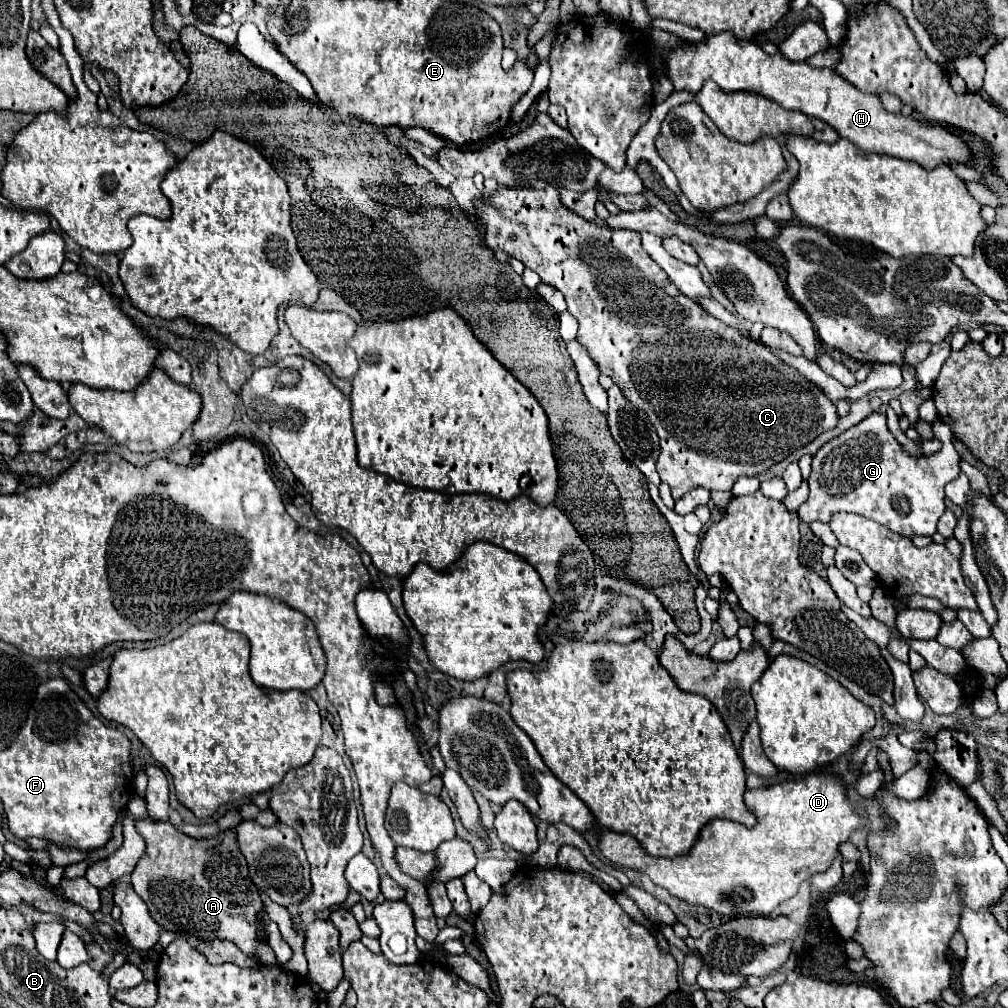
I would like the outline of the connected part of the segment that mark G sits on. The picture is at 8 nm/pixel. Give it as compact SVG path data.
M872 412L856 426L842 432L838 438L824 444L812 458L812 472L808 478L810 496L798 510L800 520L806 524L810 524L814 520L828 524L832 514L836 514L836 512L854 512L854 514L866 516L866 518L890 528L896 534L904 534L908 538L916 536L916 534L918 536L932 536L936 532L938 518L946 510L944 486L948 482L956 480L960 474L960 458L952 446L953 434L949 426L936 420L932 423L932 427L934 437L942 442L942 450L936 454L928 454L928 456L908 454L904 450L904 446L888 430L886 414L880 414L880 412Z

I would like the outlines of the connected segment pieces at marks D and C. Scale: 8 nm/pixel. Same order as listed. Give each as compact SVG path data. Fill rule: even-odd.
M810 774L778 786L748 790L744 794L744 804L756 816L756 824L752 828L744 828L742 824L728 824L724 820L710 820L700 830L700 836L692 850L684 856L650 856L630 834L606 828L598 828L598 848L612 864L648 874L656 886L666 888L672 896L688 904L706 906L724 916L736 916L736 912L770 914L778 904L792 898L804 880L818 872L824 872L832 864L832 858L838 854L840 842L846 842L856 828L870 826L870 822L866 818L860 818L860 814L854 810L844 786L838 782L836 776Z
M498 186L498 190L492 196L480 196L476 200L472 200L472 204L476 208L478 220L482 222L484 230L486 230L486 238L484 238L486 246L490 250L502 250L508 256L520 260L526 268L538 272L538 276L542 278L544 284L550 284L550 286L554 286L556 290L560 290L564 294L564 298L568 302L568 312L578 320L578 336L576 336L576 340L582 346L586 346L588 356L598 364L600 372L608 374L614 380L614 384L620 386L620 390L630 400L630 404L646 412L646 416L650 418L650 422L652 422L652 426L654 426L654 430L658 432L658 438L660 438L658 474L660 474L660 480L670 486L674 500L680 500L686 492L690 492L696 486L702 486L702 488L706 488L710 492L712 490L732 490L734 482L740 476L760 476L760 474L764 474L770 466L782 462L794 450L810 444L816 436L820 436L822 432L832 430L836 426L836 422L838 422L836 406L834 406L832 400L828 400L824 394L820 394L820 388L816 384L812 384L808 378L798 374L792 366L784 364L770 350L766 350L758 342L748 340L736 328L724 326L724 322L720 322L718 318L710 316L696 302L692 302L688 296L684 296L668 280L668 276L664 276L664 272L660 272L660 266L656 266L654 260L644 252L638 232L612 230L608 226L596 226L598 222L588 222L588 220L576 216L574 212L570 212L562 204L560 190L554 188L554 186L548 186L544 190Z

